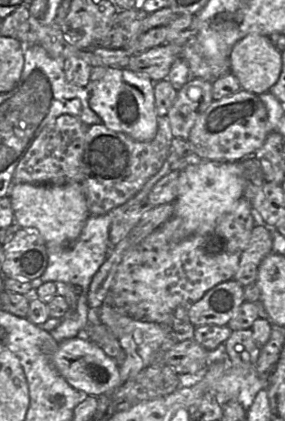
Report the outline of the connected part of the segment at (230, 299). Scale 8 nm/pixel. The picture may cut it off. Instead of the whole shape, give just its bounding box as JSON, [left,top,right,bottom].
[189,279,244,327]

